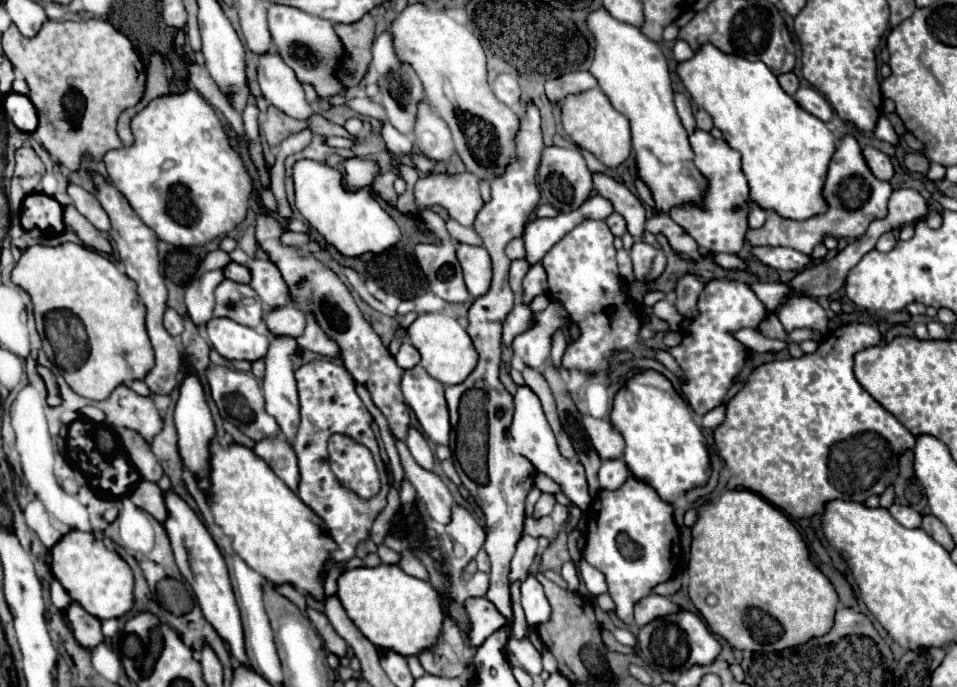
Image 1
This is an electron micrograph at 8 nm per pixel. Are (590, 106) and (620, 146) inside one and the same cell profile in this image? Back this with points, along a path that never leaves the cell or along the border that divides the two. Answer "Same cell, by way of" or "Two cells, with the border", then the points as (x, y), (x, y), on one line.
Same cell, by way of (605, 125)

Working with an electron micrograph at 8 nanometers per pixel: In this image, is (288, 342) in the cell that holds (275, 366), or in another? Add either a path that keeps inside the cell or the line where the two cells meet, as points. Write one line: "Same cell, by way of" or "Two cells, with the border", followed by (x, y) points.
Same cell, by way of (279, 354)

